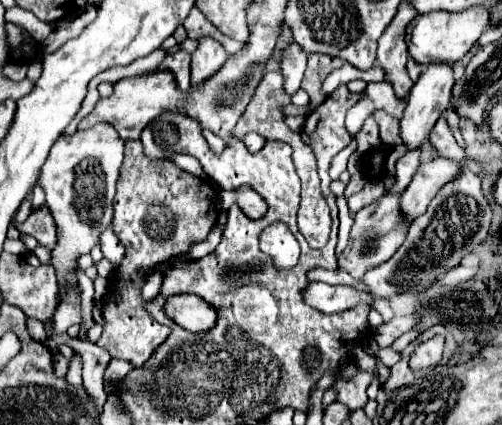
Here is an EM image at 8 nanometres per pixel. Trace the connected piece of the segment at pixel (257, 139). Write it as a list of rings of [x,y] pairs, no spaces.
[[[248,133],[248,135],[246,135],[246,149],[252,151],[252,153],[260,151],[260,149],[264,147],[264,143],[266,143],[266,139],[260,137],[258,133]]]

